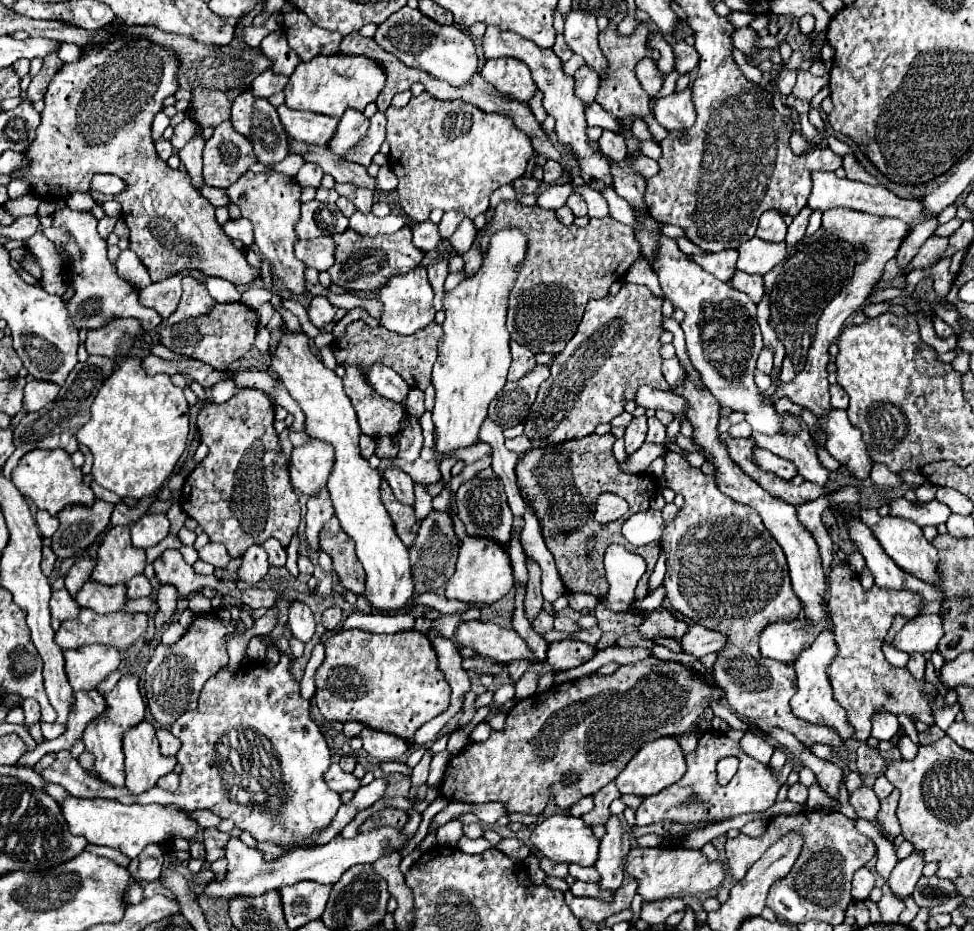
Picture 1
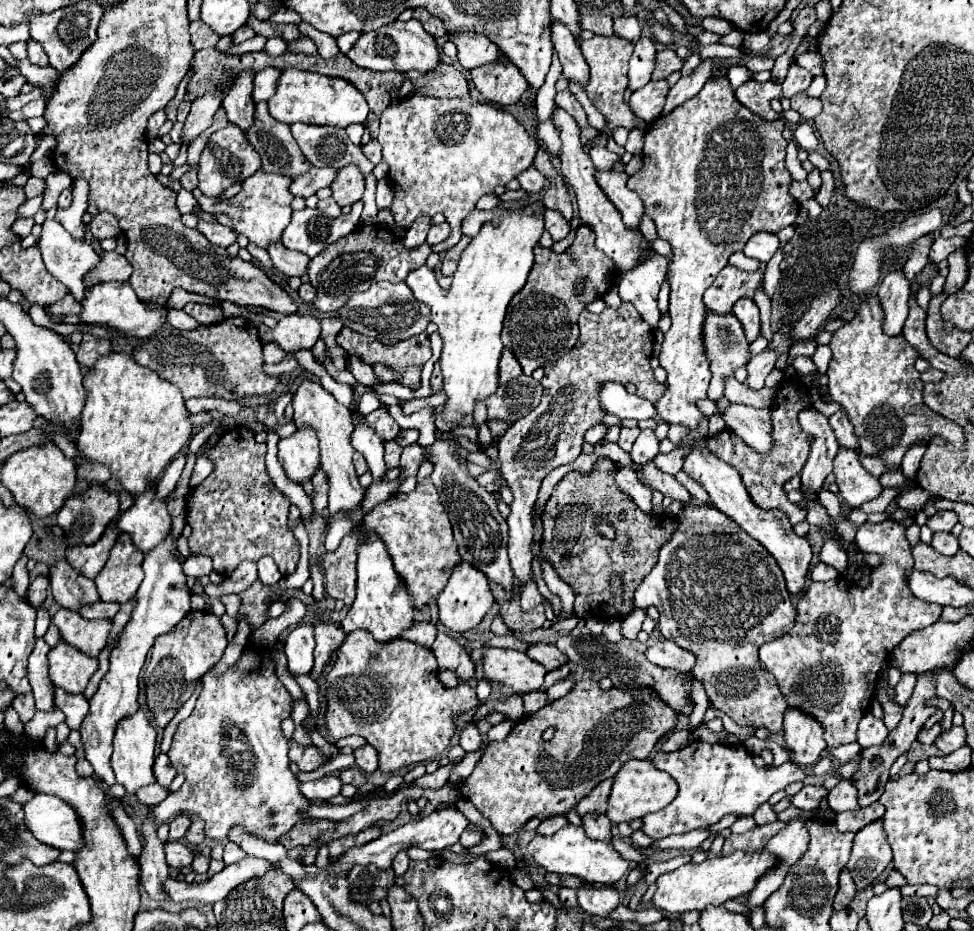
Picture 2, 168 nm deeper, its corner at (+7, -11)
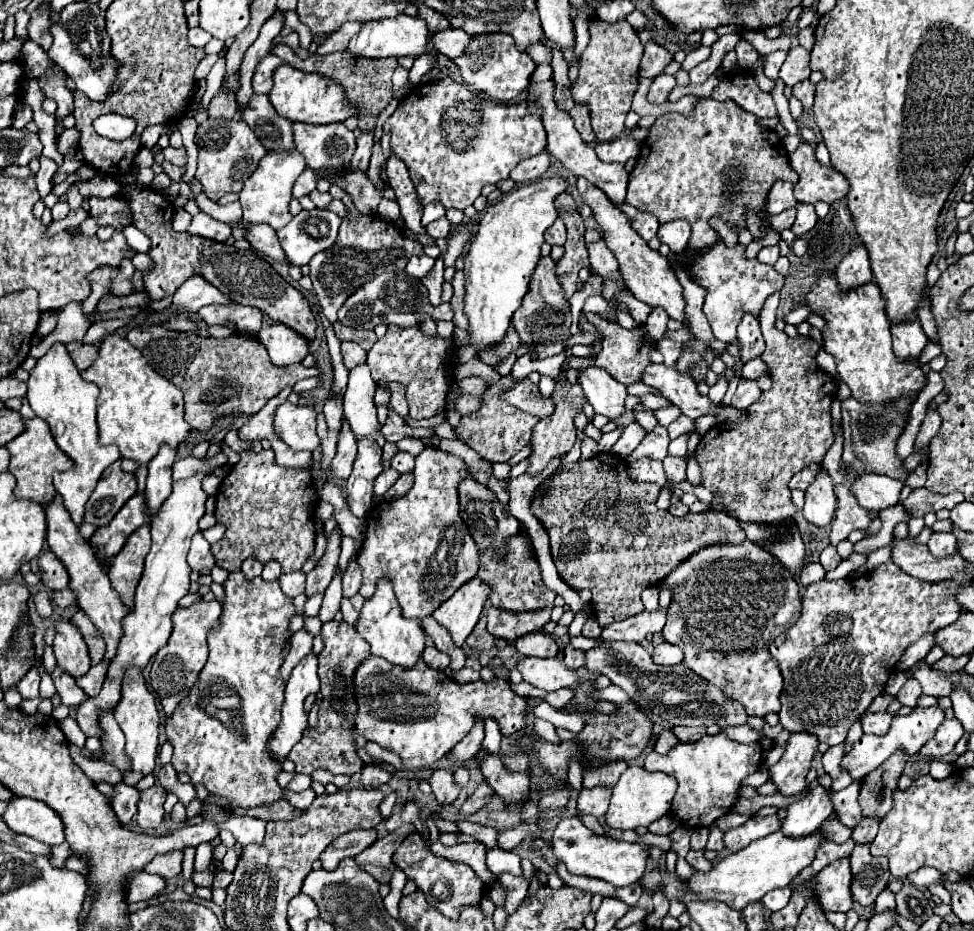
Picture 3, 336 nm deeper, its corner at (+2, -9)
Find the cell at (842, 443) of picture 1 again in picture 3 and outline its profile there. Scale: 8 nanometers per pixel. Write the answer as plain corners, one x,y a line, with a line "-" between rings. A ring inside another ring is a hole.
859,474
851,486
859,506
873,512
897,504
901,488
903,482
897,482
895,478
885,478
885,474

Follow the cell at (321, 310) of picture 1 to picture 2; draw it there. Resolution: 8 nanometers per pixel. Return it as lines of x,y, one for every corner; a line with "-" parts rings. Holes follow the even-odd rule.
284,316
274,330
262,334
264,344
276,342
286,354
298,350
312,350
316,340
320,338
320,322
314,316

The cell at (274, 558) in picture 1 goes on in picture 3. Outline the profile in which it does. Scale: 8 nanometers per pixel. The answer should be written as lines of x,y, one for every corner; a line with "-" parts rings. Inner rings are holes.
269,560
269,562
265,564
265,570
263,570
261,578
263,578
265,582
273,582
273,580
279,580
279,576
281,576
281,564
275,562
275,560

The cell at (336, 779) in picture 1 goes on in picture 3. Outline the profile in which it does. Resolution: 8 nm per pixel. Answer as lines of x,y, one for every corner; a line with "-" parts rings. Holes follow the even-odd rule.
295,774
295,778
287,784
287,788
289,790
293,790
293,792
303,792
303,790
307,790
307,788
311,788
311,776
305,776
305,774

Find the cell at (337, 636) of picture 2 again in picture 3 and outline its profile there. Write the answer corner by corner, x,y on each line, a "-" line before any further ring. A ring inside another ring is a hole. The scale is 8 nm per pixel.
325,622
321,630
323,650
319,654
319,680
321,680
321,708
319,722
315,728
305,730
301,742
293,746
289,752
289,760
295,762
295,770
299,774
313,774
315,770
329,770
331,774
353,776
363,768
363,760
357,756
357,746
351,736
353,720
355,720
355,696
353,696
353,672
357,664
369,656
369,644
357,634
351,624
345,622

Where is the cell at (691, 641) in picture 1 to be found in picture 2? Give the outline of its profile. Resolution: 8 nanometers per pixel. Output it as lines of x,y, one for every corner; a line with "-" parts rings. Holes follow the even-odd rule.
672,640
656,642
654,646
648,648
646,656
656,666
676,668
676,670
682,670
682,672
690,672
694,662
696,662
696,658
692,654
688,654
688,650
682,650
680,646
672,644

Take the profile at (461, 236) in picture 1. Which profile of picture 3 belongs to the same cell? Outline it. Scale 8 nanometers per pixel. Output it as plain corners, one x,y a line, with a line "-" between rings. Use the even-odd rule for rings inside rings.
349,196
343,198
349,214
343,218
343,224
339,228
339,236
337,236
337,242
329,248
329,250
323,250
321,254
313,256
311,262
309,262
309,268
311,268
311,274
309,278
313,280
313,288
315,288
315,294
319,298
319,304
323,308
323,314
327,316
327,320
333,324
337,320
337,312
339,308
345,304
345,300
365,282
369,282
371,278
375,278
377,274
381,272
397,272
397,270
405,270
405,264
411,256
423,256
423,244
407,238
393,222
387,222
383,220
381,216
365,216
365,214
359,214
351,202

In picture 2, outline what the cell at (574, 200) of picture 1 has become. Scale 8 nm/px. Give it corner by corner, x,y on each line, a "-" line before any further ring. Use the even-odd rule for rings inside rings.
546,210
546,232
552,236
554,242
562,240
570,232
570,224
556,212
556,210

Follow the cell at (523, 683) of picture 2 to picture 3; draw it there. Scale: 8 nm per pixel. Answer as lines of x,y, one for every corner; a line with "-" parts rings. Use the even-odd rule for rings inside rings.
521,658
515,668
521,672
525,682
545,692
571,688
577,684
577,674
569,670
559,658

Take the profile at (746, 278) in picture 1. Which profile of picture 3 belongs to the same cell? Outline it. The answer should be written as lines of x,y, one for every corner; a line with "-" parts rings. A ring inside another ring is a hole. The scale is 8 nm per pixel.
745,314
745,318
741,320
739,328
737,328
737,340
741,342
739,350
741,350
741,360
753,360
757,356
763,354
765,350
765,342
759,330
759,320
753,318
753,314

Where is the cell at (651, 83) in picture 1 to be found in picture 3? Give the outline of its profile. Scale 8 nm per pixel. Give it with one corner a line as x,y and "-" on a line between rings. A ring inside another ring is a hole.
661,74
653,80
651,88
649,88
649,94
647,94
647,100
649,102
655,102
655,104
661,104
669,98
671,90
675,88
675,78
673,76
667,76
667,74

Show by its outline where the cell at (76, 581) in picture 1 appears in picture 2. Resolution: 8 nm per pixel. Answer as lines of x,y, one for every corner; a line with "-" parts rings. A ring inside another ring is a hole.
110,524
96,544
92,544
92,546
86,546
86,544
68,546
66,548
68,564
72,564
72,568
76,568
82,576
94,578
102,570
102,566
106,564
108,554
110,554
118,536
120,536
120,530
116,528
116,524

